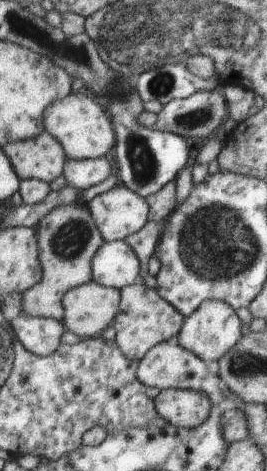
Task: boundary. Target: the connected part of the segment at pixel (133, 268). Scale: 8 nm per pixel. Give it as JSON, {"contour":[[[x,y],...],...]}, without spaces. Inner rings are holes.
{"contour":[[[124,241],[102,242],[92,257],[92,282],[101,286],[120,290],[124,285],[134,284],[134,279],[138,276],[140,263],[136,255],[130,250],[130,247]]]}

